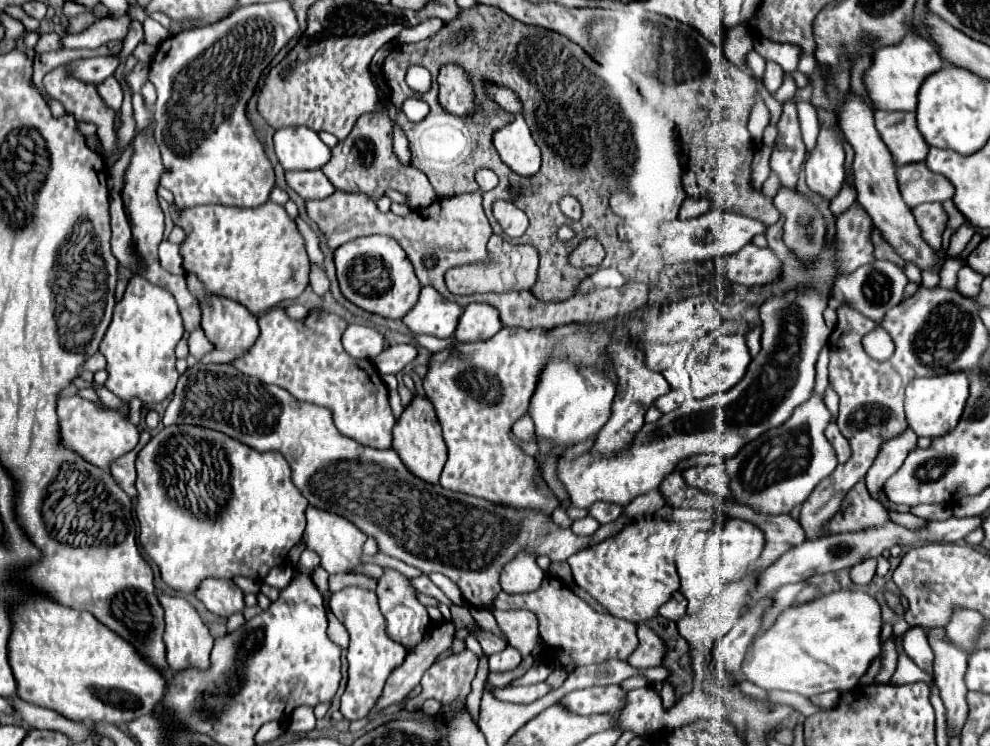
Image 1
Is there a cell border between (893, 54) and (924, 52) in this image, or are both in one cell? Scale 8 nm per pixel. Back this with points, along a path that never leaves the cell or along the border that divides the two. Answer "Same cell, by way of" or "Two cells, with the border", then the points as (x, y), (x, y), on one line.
Same cell, by way of (911, 49)

